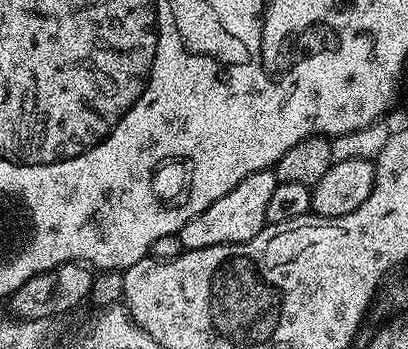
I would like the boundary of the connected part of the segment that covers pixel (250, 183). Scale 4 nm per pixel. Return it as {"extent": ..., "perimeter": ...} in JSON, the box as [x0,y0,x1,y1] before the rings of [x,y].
{"extent":[177,169,277,250],"perimeter":[[[262,169],[237,183],[229,195],[221,195],[217,203],[213,203],[201,215],[189,219],[185,227],[177,234],[177,241],[183,244],[184,250],[213,247],[214,245],[236,245],[242,241],[253,239],[267,224],[265,210],[269,208],[269,198],[273,195],[277,182],[271,169]]]}

